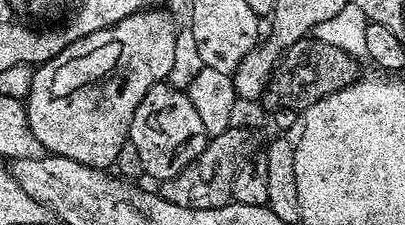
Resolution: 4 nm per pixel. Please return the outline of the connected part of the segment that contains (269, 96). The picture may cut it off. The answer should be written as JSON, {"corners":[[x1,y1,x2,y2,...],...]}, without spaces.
{"corners":[[315,39,299,40,274,61,272,76,261,97,262,103,267,103,271,110,308,108,313,102,337,94,337,90,345,90,345,86,360,79,359,64,345,49,327,40]]}

